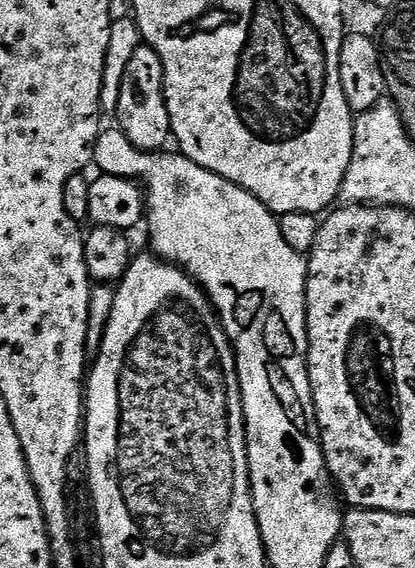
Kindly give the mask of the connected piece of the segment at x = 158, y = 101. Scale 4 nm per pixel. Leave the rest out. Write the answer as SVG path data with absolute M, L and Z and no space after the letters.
M141 44L138 52L126 63L126 72L122 72L122 84L118 92L118 104L114 111L120 117L119 129L140 150L160 152L172 138L172 125L164 99L164 69L158 52L147 44Z

